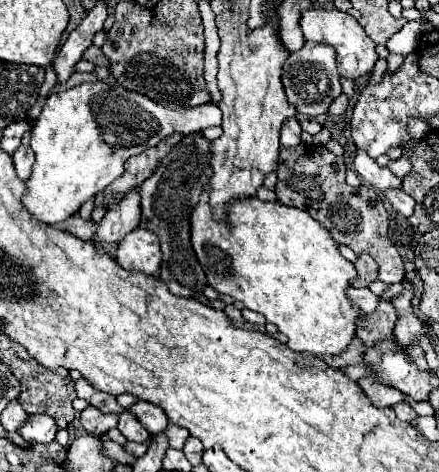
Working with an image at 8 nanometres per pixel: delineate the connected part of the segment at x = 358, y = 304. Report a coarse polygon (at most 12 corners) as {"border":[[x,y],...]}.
{"border":[[348,288],[352,308],[370,314],[378,302],[368,288]]}

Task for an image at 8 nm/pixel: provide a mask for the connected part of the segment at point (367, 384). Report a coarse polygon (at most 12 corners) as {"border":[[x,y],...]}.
{"border":[[374,376],[358,380],[366,398],[378,406],[404,400],[400,390],[380,384]]}

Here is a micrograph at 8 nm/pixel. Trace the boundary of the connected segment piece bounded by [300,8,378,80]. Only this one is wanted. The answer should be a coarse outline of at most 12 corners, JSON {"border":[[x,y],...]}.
{"border":[[310,8],[306,40],[336,48],[340,76],[372,72],[376,44],[350,14]]}

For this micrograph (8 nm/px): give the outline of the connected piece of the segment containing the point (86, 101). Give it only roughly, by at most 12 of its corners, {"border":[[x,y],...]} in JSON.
{"border":[[100,80],[32,122],[22,204],[62,222],[172,132],[220,126]]}

